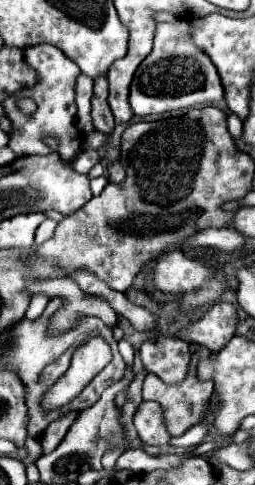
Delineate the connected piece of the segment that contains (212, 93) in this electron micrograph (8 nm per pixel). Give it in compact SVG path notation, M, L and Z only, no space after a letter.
M173 20L157 24L155 46L137 68L131 82L129 102L135 116L161 114L167 110L189 108L195 104L213 104L223 98L223 86L217 68L211 58L199 46L193 44L191 30L191 20Z

